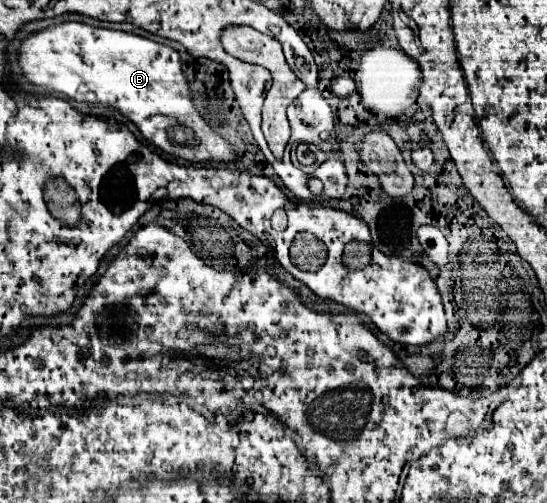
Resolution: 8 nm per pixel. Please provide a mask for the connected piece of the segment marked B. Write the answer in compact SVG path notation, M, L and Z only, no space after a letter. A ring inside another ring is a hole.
M65 21L65 23L51 25L47 29L35 31L29 37L25 37L17 51L17 63L23 71L23 77L33 87L43 89L43 93L47 93L47 95L67 97L75 103L85 103L85 105L107 105L107 107L119 111L121 115L125 115L129 121L133 121L137 125L141 135L147 141L151 141L153 147L161 149L163 153L167 153L171 157L195 161L195 163L213 159L213 151L215 151L215 161L219 161L219 163L237 161L241 157L237 153L235 145L229 143L225 137L221 137L211 127L211 123L197 111L197 107L193 103L191 85L183 71L181 55L179 55L179 51L175 51L167 45L161 45L157 41L151 41L151 39L145 39L141 35L127 33L127 31L99 29L99 27L91 27L87 23ZM173 125L187 125L189 129L193 129L199 139L199 145L197 147L173 147L171 139L167 137L167 127L173 127Z

